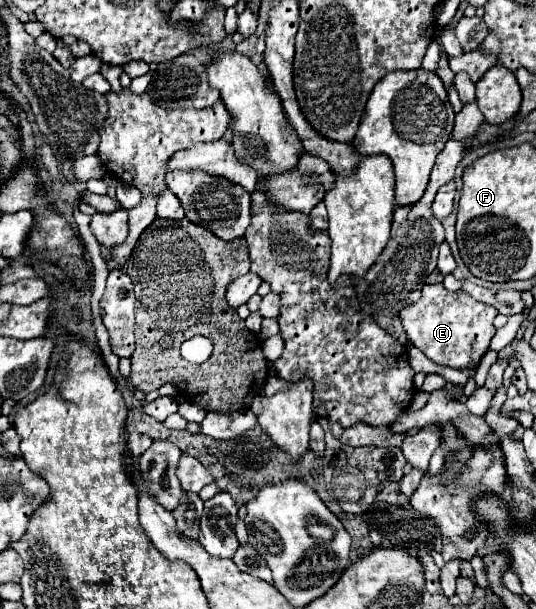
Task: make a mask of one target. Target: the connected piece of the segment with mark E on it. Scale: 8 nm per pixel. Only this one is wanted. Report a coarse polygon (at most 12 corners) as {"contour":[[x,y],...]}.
{"contour":[[425,284],[399,312],[435,364],[467,368],[495,334],[493,306]]}

